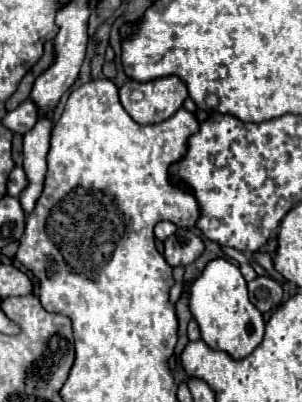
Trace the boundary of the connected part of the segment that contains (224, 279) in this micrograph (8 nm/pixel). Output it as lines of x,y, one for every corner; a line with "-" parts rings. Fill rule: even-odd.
223,257
213,259
205,265
201,275
191,283
189,311
199,323
201,339
217,351
227,351
235,359
247,357
263,339
265,321
259,309
249,301
247,281
239,267

